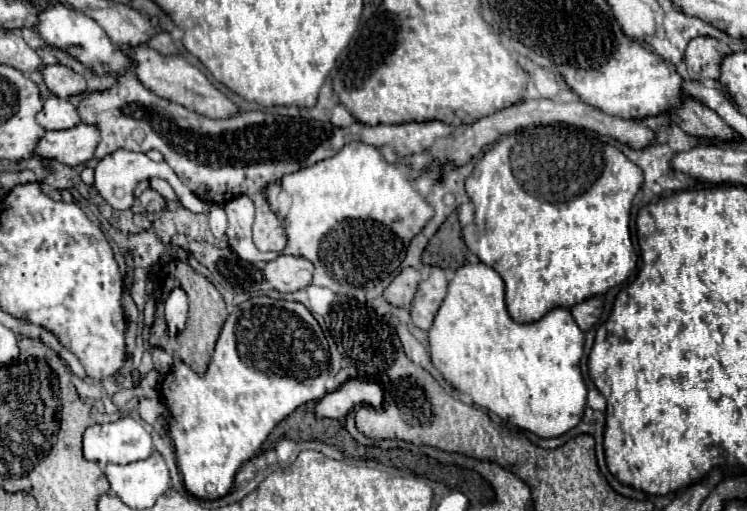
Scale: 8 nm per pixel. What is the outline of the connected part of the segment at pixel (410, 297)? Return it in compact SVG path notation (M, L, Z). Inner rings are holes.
M412 267L402 269L402 273L396 275L394 281L386 287L384 299L386 299L388 303L396 305L396 307L410 309L410 305L412 305L412 301L414 301L414 293L416 293L416 289L418 289L418 281L422 281L418 269L412 269Z

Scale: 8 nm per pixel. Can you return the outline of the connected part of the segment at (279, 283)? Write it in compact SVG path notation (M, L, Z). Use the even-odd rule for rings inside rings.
M278 255L274 261L266 263L264 277L276 291L294 293L312 283L314 265L312 261L306 261L306 257Z

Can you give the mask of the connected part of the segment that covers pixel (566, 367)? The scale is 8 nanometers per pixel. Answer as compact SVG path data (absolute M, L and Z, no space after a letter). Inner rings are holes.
M466 263L464 267L460 267L456 271L456 277L450 281L450 287L448 287L448 295L446 299L442 301L438 313L436 313L436 319L434 319L434 325L430 329L430 357L432 357L432 363L434 367L444 375L444 379L448 383L452 383L460 393L464 395L470 395L470 399L474 401L474 405L478 407L484 407L492 413L496 413L500 419L520 427L520 429L526 429L538 437L560 437L564 433L568 433L570 429L574 429L582 417L584 417L584 409L586 409L586 385L584 385L584 379L582 379L582 371L580 371L580 359L584 355L584 333L582 329L576 325L570 309L564 309L564 307L558 307L558 309L552 309L550 313L546 313L546 317L542 317L540 321L534 321L534 323L528 323L528 325L520 325L516 321L512 321L512 317L508 315L508 309L506 309L506 299L504 299L504 281L502 277L488 265L484 263Z

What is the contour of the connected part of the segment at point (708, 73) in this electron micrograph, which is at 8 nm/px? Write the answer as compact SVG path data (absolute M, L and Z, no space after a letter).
M696 37L688 43L684 61L688 67L690 79L700 81L700 79L720 77L720 63L726 55L718 51L718 45L720 41L714 37Z

